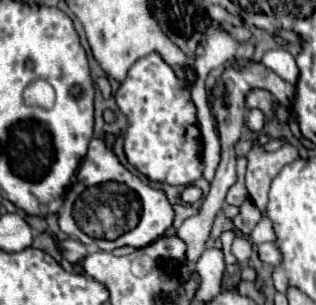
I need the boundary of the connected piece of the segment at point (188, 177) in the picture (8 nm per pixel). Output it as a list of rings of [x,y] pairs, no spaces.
[[[150,53],[142,59],[138,59],[130,69],[126,79],[120,83],[116,91],[116,103],[120,111],[128,119],[128,129],[126,129],[126,139],[124,139],[124,153],[128,163],[144,173],[150,181],[162,183],[162,185],[192,185],[196,179],[202,177],[204,163],[202,163],[202,133],[196,121],[196,105],[190,99],[190,87],[194,85],[196,75],[186,69],[184,79],[180,79],[174,69],[158,55]]]

